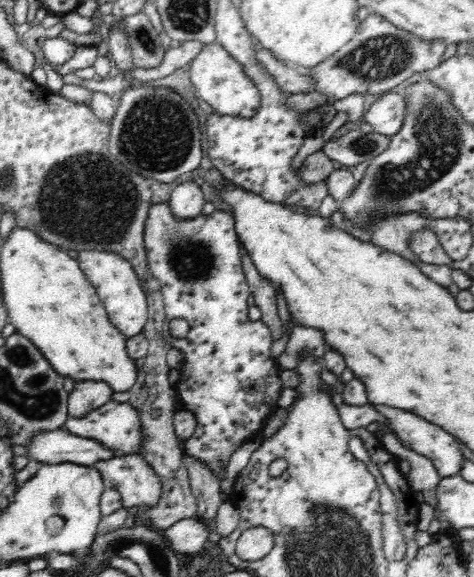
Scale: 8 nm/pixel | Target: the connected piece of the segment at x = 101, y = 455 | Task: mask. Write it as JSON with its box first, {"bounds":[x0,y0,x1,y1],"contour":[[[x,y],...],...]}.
{"bounds":[24,427,116,466],"contour":[[[62,427],[37,435],[24,452],[30,459],[44,463],[85,466],[93,466],[96,461],[116,457],[115,451],[105,449],[98,441],[71,435]]]}

